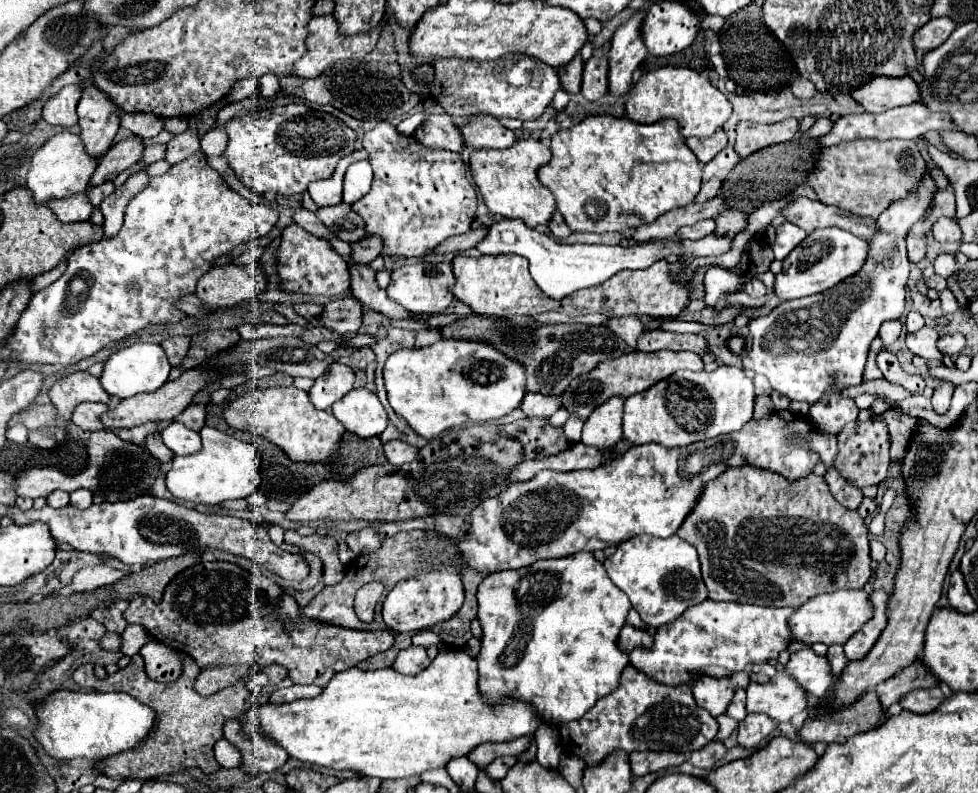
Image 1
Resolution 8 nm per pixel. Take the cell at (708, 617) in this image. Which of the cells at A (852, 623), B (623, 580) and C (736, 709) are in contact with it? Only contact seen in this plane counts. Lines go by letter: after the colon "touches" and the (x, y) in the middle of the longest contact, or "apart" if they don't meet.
A: touches (789, 625)
B: touches (681, 613)
C: apart

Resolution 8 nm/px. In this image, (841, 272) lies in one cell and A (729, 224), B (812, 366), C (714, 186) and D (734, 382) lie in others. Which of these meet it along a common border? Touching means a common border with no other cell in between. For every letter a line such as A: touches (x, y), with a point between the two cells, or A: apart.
A: apart
B: touches (839, 283)
C: apart
D: apart

